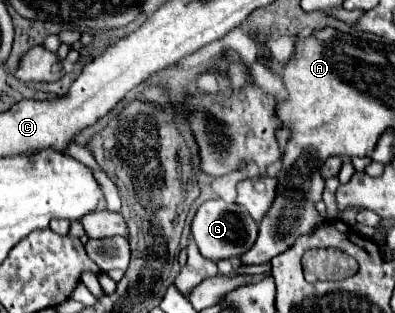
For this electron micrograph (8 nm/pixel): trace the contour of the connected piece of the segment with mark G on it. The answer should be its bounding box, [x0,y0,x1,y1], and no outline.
[192,200,258,262]

